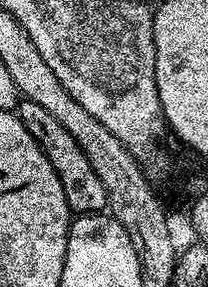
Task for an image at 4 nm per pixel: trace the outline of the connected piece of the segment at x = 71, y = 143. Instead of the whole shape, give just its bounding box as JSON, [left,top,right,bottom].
[17,99,107,215]

